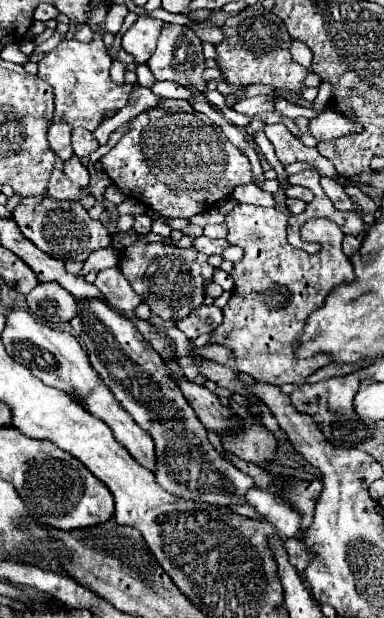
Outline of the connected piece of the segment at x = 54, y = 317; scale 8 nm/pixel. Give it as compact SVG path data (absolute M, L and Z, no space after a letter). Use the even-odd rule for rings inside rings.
M37 284L27 294L27 306L31 312L47 324L65 324L77 314L77 300L65 292L59 284Z

